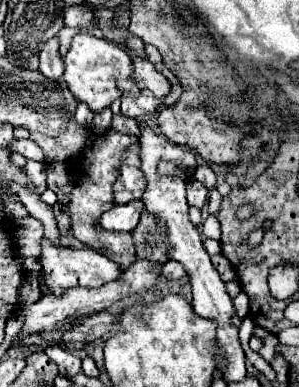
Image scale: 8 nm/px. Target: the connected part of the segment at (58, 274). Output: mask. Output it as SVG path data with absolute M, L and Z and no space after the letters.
M47 240L41 242L43 250L39 256L39 264L43 266L43 274L45 274L45 284L51 288L53 294L61 296L63 292L67 292L69 288L97 288L109 280L117 280L121 278L123 270L111 262L107 256L95 252L95 250L77 250L77 248L55 248L51 246Z

